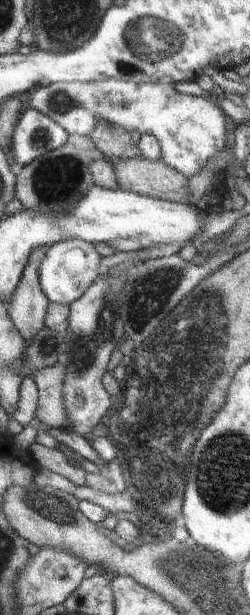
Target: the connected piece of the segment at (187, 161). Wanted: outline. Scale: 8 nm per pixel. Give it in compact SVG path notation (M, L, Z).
M106 79L96 82L83 83L80 81L50 83L48 86L40 85L34 88L25 97L25 106L29 106L59 124L69 135L89 135L96 124L97 118L102 117L111 123L118 123L131 133L137 130L140 135L152 135L160 141L160 158L181 172L189 179L200 172L208 163L208 158L214 156L228 142L232 142L232 121L220 108L205 100L203 97L187 96L179 93L170 83L133 83L116 79Z

